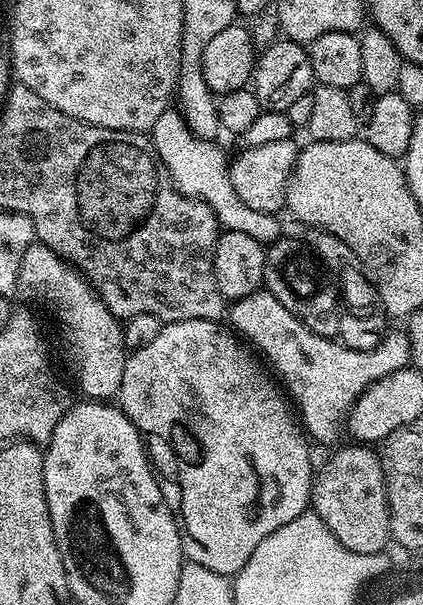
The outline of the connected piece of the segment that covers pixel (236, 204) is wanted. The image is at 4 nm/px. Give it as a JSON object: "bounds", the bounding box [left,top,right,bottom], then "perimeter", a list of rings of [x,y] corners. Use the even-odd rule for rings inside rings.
{"bounds":[151,108,283,243],"perimeter":[[[176,108],[166,109],[159,119],[155,119],[151,140],[157,158],[167,167],[173,186],[184,197],[194,197],[207,203],[211,211],[215,211],[217,224],[222,230],[243,231],[243,235],[251,235],[251,239],[262,243],[272,243],[282,236],[283,229],[274,214],[251,211],[251,207],[247,207],[247,203],[235,195],[235,187],[231,187],[229,178],[229,161],[224,151],[216,145],[218,142],[196,137]]]}

